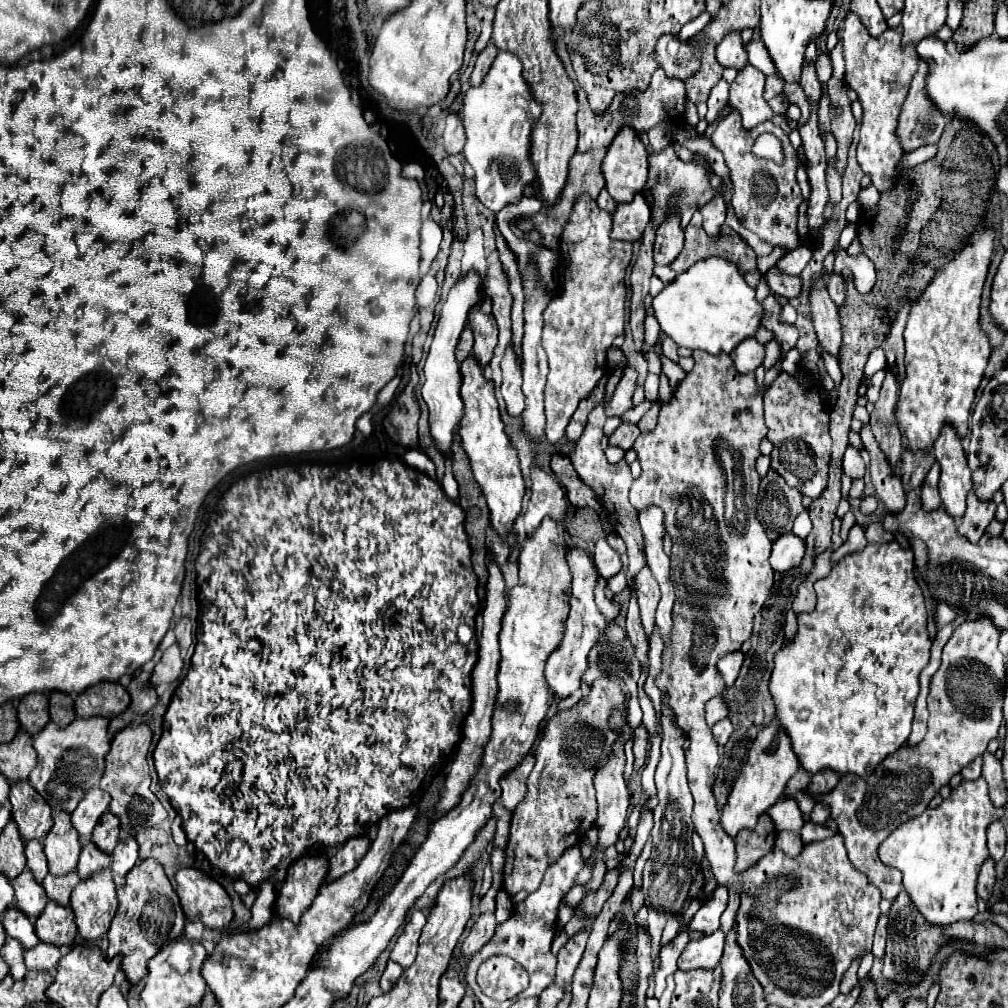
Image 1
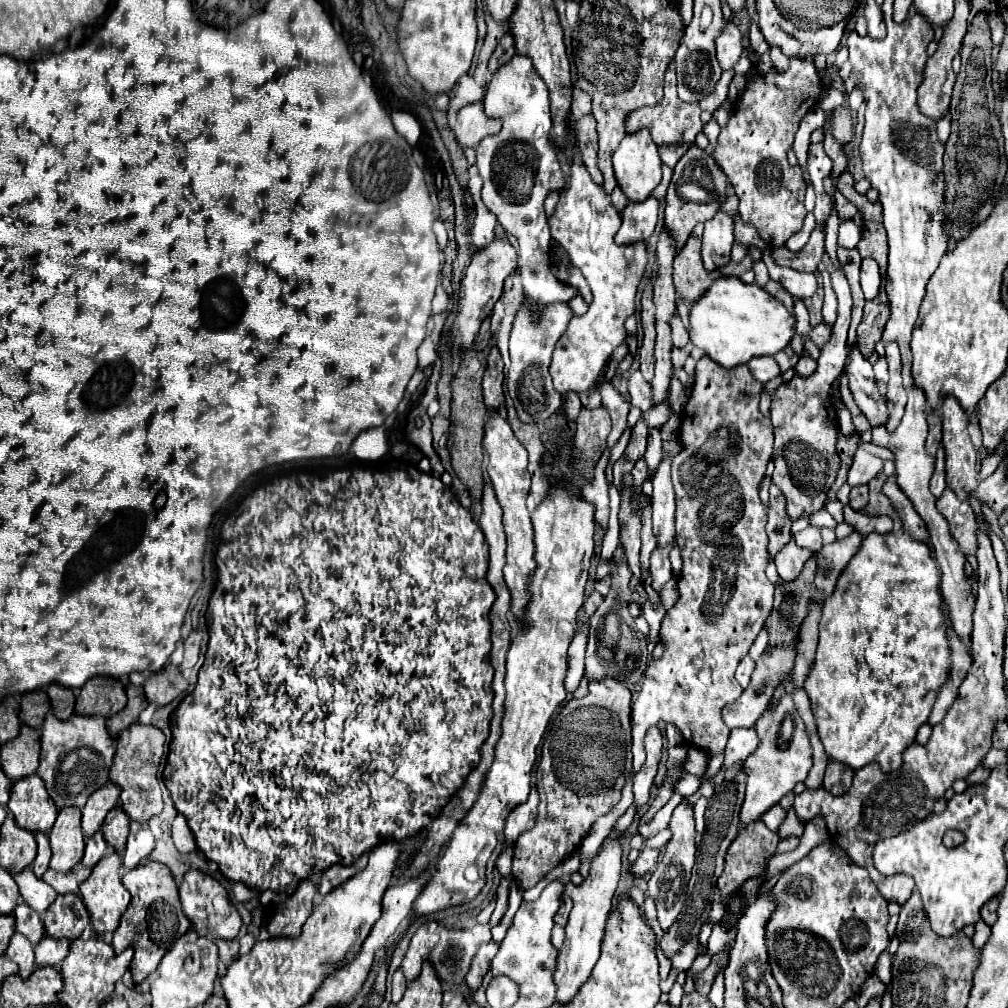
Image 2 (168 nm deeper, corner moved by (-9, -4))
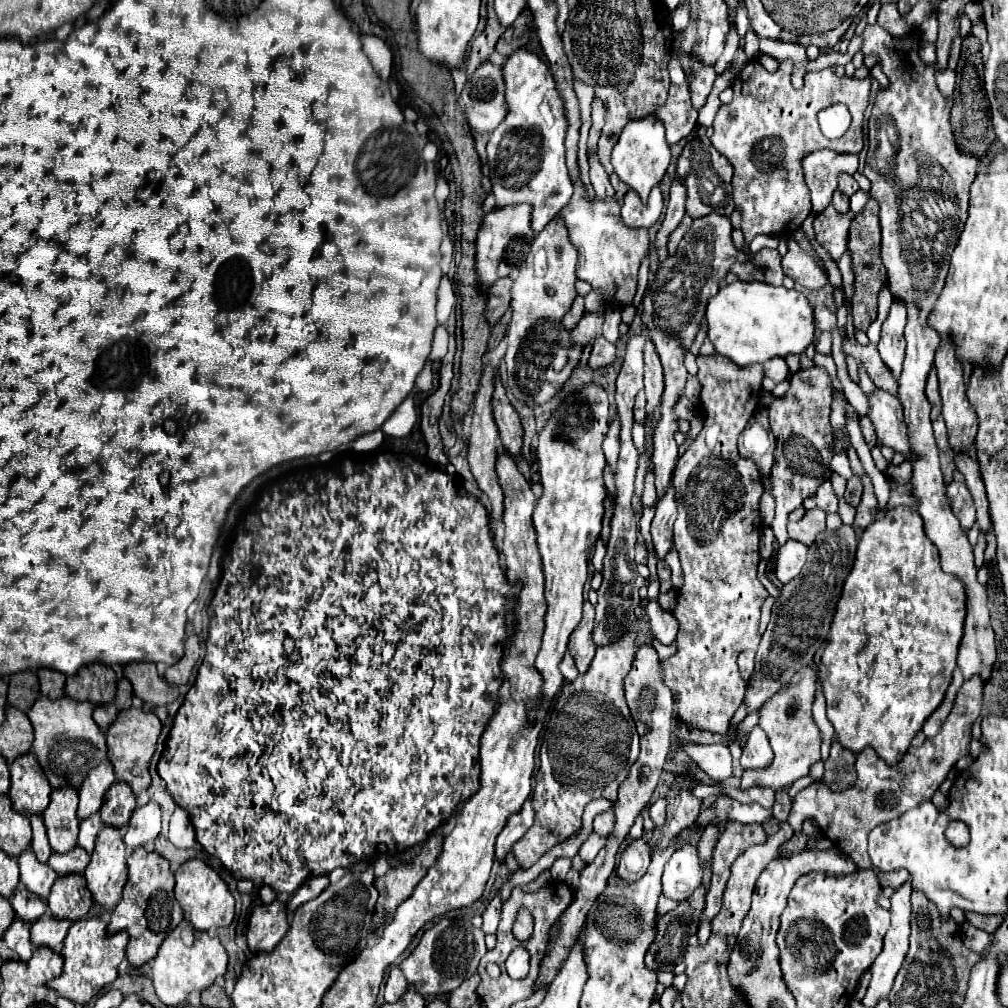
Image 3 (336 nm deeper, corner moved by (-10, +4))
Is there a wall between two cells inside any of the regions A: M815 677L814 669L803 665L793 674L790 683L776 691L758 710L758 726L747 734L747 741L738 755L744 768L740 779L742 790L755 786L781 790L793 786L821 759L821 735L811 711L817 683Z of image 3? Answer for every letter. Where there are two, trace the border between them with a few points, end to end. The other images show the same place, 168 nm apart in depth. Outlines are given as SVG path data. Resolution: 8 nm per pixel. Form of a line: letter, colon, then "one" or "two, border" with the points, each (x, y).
A: two, border (758, 725), (768, 739), (773, 756), (770, 763), (765, 766), (744, 768)

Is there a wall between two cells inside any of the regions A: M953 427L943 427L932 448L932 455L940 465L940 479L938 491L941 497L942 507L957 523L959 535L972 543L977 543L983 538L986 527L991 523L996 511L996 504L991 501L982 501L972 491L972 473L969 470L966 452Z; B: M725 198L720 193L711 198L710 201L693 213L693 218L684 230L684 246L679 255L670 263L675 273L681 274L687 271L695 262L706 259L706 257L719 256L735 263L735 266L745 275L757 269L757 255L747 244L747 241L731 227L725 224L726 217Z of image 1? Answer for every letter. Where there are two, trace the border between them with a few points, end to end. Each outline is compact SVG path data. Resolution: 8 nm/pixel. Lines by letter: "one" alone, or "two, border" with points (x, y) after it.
A: two, border (971, 489), (966, 497), (966, 508), (958, 522)
B: two, border (698, 209), (701, 216), (701, 226), (707, 235), (715, 235), (724, 223)

